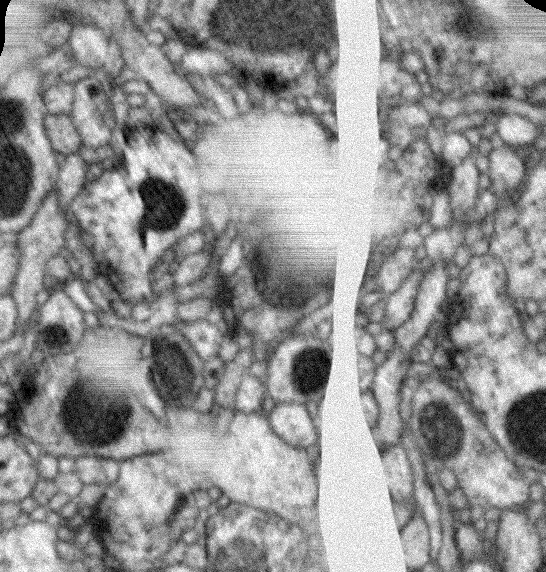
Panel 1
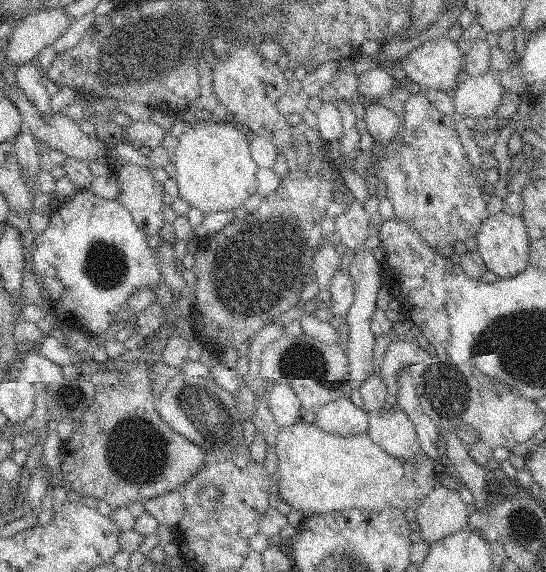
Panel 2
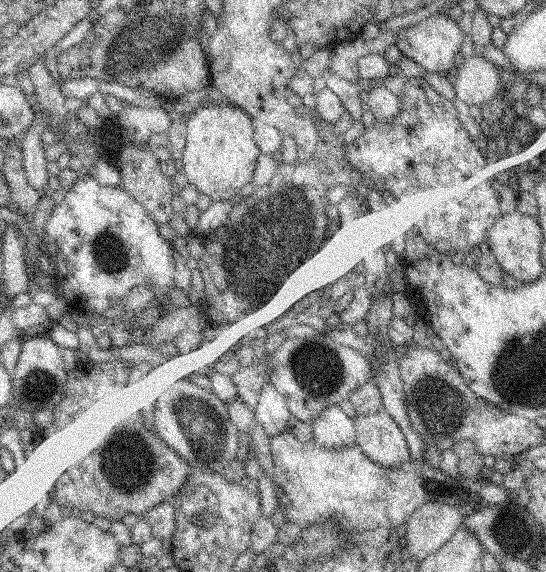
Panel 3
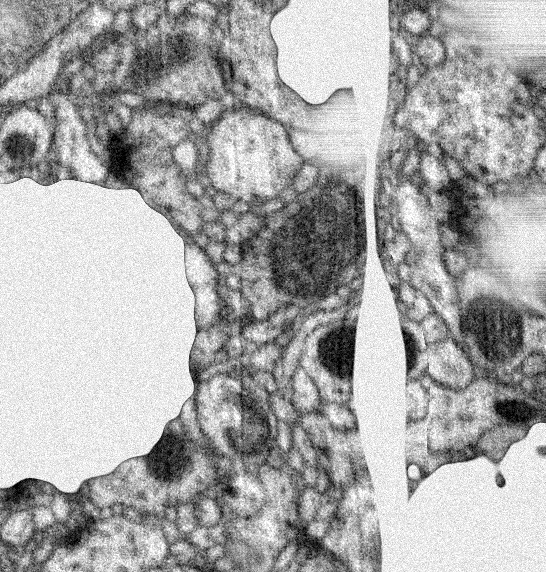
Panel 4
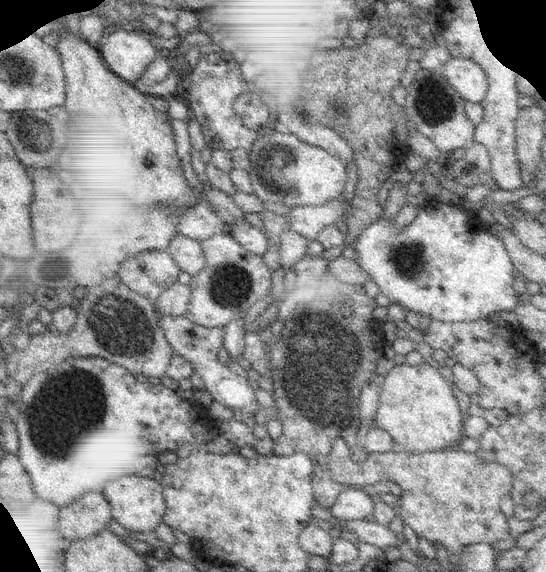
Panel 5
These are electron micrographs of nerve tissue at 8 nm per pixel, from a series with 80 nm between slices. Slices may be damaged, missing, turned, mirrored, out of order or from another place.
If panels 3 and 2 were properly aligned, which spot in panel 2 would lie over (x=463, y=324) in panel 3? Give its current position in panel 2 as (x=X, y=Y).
(x=439, y=312)

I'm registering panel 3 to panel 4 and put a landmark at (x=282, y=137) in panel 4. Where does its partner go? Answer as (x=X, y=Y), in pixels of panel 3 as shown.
(x=247, y=131)

